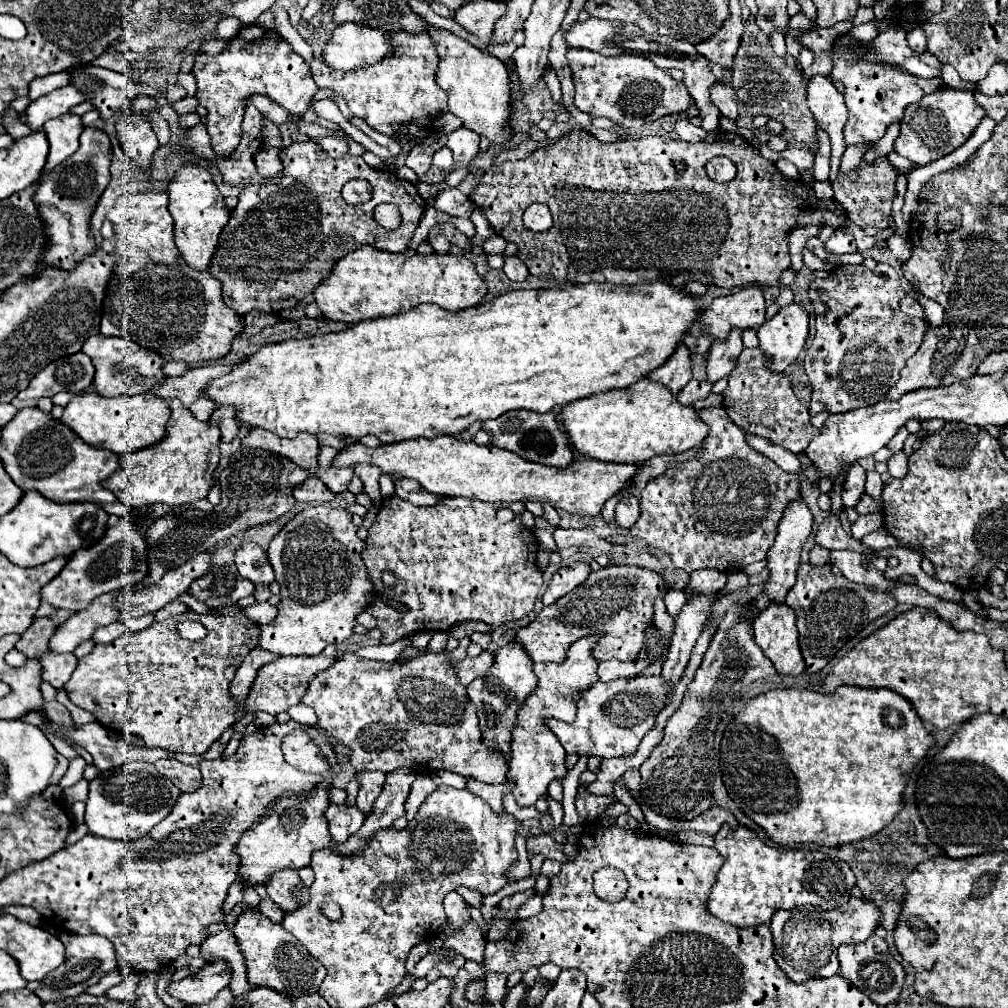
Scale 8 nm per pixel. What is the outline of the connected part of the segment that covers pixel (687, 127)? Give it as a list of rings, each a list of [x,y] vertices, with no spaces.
[[[678,120],[678,122],[674,124],[674,130],[676,130],[676,134],[680,136],[680,140],[686,140],[686,142],[700,142],[700,140],[704,140],[704,136],[706,136],[706,132],[704,132],[700,126],[690,124],[688,120]]]

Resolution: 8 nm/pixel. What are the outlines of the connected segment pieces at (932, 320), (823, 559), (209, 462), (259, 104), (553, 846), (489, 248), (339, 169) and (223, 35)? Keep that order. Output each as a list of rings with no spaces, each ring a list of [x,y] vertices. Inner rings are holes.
[[[916,292],[914,294],[914,298],[922,304],[922,308],[924,308],[924,314],[926,314],[926,318],[928,318],[928,323],[932,328],[938,328],[940,326],[940,322],[942,322],[942,308],[936,304],[936,302],[932,302],[932,300],[924,300],[922,296],[920,296],[920,292]]]
[[[812,548],[810,550],[810,560],[808,560],[812,566],[816,564],[816,566],[820,566],[820,564],[828,564],[830,560],[828,560],[828,550],[826,548]]]
[[[176,398],[168,400],[168,404],[172,414],[168,420],[166,438],[152,448],[120,458],[120,472],[104,480],[104,488],[114,492],[116,498],[128,508],[144,508],[156,502],[172,508],[186,506],[206,498],[212,488],[212,472],[216,470],[220,458],[220,430],[216,424],[196,420]]]
[[[252,94],[252,96],[248,96],[248,102],[250,104],[254,104],[266,118],[270,118],[274,124],[284,124],[284,122],[288,122],[288,112],[280,106],[280,104],[276,104],[274,100],[268,100],[268,96],[260,96],[260,94]]]
[[[548,834],[530,836],[526,844],[528,844],[528,852],[544,854],[544,856],[550,858],[550,860],[562,860],[562,858],[564,858],[564,854],[560,852],[560,848],[562,848],[564,844],[556,844],[556,842],[552,840],[552,836],[548,836]]]
[[[490,236],[488,240],[482,242],[482,248],[486,254],[502,254],[504,248],[506,248],[506,240],[502,236]]]
[[[294,142],[292,146],[280,150],[282,172],[276,178],[262,180],[260,183],[250,182],[240,192],[240,202],[232,210],[228,224],[220,232],[216,252],[208,266],[208,272],[222,282],[222,298],[226,306],[230,306],[238,314],[248,314],[252,310],[260,310],[266,314],[280,314],[282,310],[294,308],[304,300],[306,294],[312,294],[316,286],[320,286],[334,270],[334,264],[350,254],[352,250],[370,244],[376,250],[386,252],[404,252],[418,222],[426,208],[424,198],[418,194],[416,184],[398,178],[394,172],[374,170],[362,158],[330,158],[318,144]],[[364,178],[372,186],[372,198],[362,206],[348,206],[344,198],[340,198],[342,186],[348,180]],[[382,202],[392,202],[402,216],[402,224],[398,230],[386,230],[374,220],[374,208]]]
[[[224,18],[218,23],[216,28],[216,40],[232,40],[238,30],[242,28],[242,22],[238,18]]]

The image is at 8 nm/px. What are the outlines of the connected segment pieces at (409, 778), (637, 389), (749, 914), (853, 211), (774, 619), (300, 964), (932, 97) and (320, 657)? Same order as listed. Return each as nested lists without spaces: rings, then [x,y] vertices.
[[[400,768],[396,772],[386,774],[384,788],[374,804],[374,814],[364,820],[364,826],[354,836],[350,836],[348,842],[332,844],[332,850],[340,854],[352,854],[366,844],[372,830],[390,828],[396,818],[406,814],[406,798],[410,794],[410,786],[414,780],[416,774],[408,772],[408,768]]]
[[[648,378],[606,394],[592,394],[588,398],[566,404],[556,420],[564,424],[570,444],[586,458],[604,462],[646,462],[658,454],[680,454],[708,436],[708,426],[696,418],[696,408],[682,406],[672,392]]]
[[[744,826],[736,832],[724,828],[714,840],[714,848],[724,858],[724,866],[716,874],[716,884],[710,888],[708,912],[732,926],[768,926],[776,910],[792,910],[804,904],[832,910],[850,900],[850,892],[856,884],[854,872],[846,862],[806,848],[768,846],[756,832]]]
[[[886,156],[876,158],[870,164],[860,162],[858,168],[846,174],[838,174],[838,178],[832,182],[834,200],[840,200],[840,204],[844,204],[850,222],[860,226],[870,236],[876,236],[878,230],[884,230],[890,226],[892,200],[896,198],[896,178],[898,178],[898,172]]]
[[[770,604],[754,620],[754,640],[778,674],[802,674],[806,664],[798,648],[796,614],[786,604]]]
[[[248,910],[240,914],[232,932],[238,940],[240,952],[244,954],[246,974],[252,986],[272,988],[290,996],[292,1000],[318,992],[326,968],[314,960],[314,956],[310,956],[310,952],[290,932],[278,924],[272,924],[260,910]]]
[[[942,88],[940,92],[932,92],[924,96],[918,104],[912,104],[902,120],[900,136],[894,142],[894,150],[914,162],[916,166],[924,166],[932,160],[938,160],[950,152],[954,152],[958,146],[972,136],[980,120],[986,116],[986,112],[976,104],[974,94],[968,90],[954,90],[954,88]]]
[[[316,654],[316,656],[282,656],[276,662],[264,666],[258,670],[250,692],[246,696],[246,708],[244,708],[244,718],[234,724],[234,732],[244,732],[248,724],[254,722],[254,714],[256,712],[270,712],[270,714],[280,714],[286,712],[288,708],[300,704],[300,700],[304,698],[308,684],[312,682],[312,678],[318,672],[324,672],[328,666],[332,666],[332,662],[336,662],[338,656],[326,656],[326,654]]]

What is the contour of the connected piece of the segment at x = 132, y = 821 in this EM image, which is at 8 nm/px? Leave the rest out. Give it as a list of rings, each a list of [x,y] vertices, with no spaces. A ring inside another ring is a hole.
[[[128,762],[124,766],[100,772],[90,782],[86,800],[86,826],[92,834],[114,840],[140,840],[158,822],[162,822],[174,808],[182,792],[148,762]]]

